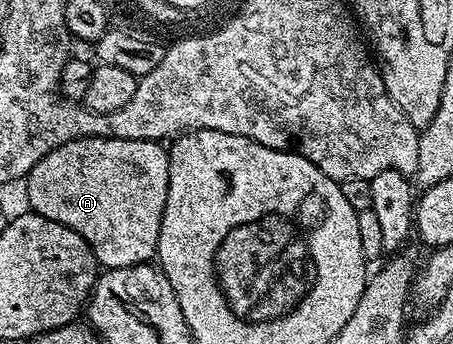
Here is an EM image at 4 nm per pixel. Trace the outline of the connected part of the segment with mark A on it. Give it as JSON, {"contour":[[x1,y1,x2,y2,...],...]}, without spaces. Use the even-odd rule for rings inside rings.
{"contour":[[85,136,79,140,68,142,64,146,60,146,56,150,52,150,44,158,40,158,40,162,36,162,34,171,25,177,26,184,26,200,29,211,40,214,44,218,48,218,52,222,60,222,64,226,68,226,72,230,76,230,76,234,80,234,80,238,84,238,84,242,90,244,92,254,98,259,99,265,103,269,112,268,131,268,134,264,145,264,155,259,158,250,158,235,160,234,160,222,164,214,164,206,168,198,168,178,170,177,170,154,169,151,157,140,121,140,120,138,112,138,111,136]]}

